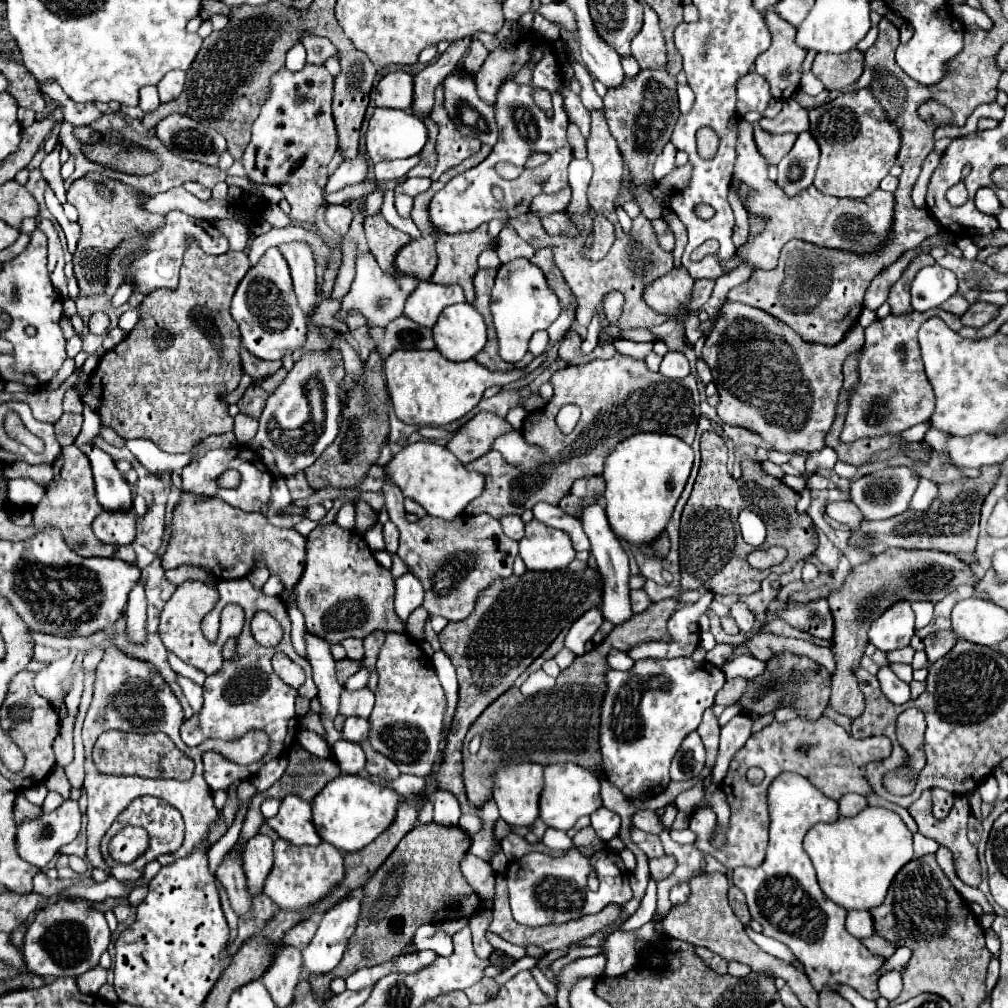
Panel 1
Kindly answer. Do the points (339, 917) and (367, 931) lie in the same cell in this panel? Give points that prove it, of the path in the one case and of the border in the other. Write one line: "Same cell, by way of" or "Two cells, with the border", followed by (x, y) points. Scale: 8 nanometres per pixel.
Two cells, with the border (329, 973), (334, 971), (334, 968), (343, 958), (345, 949), (349, 944), (349, 939), (354, 935), (357, 928), (357, 921), (361, 910), (361, 896)

